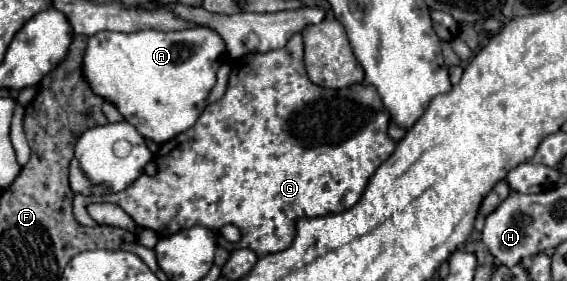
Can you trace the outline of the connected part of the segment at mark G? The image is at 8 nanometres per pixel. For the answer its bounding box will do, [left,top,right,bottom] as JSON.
[72,34,396,256]

